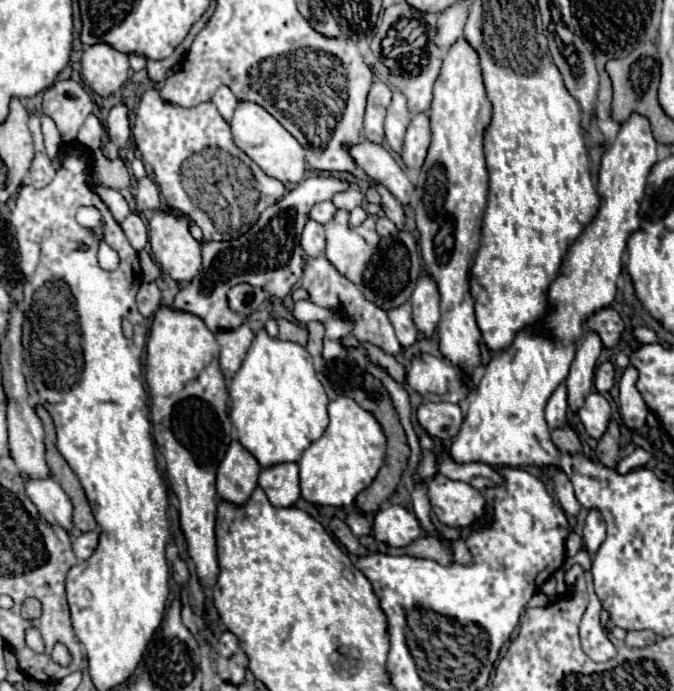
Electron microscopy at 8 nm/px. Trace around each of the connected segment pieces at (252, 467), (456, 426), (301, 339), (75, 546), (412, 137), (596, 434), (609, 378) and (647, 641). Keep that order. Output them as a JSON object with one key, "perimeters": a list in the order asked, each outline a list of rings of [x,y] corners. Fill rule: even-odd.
{"perimeters":[[[[232,440],[216,472],[218,494],[228,502],[244,504],[258,484],[258,474],[258,460],[238,440]]],[[[422,402],[416,410],[416,420],[418,426],[432,438],[452,440],[464,422],[464,414],[458,404]]],[[[280,318],[278,328],[280,328],[280,338],[284,340],[292,340],[302,346],[308,342],[308,328],[302,324],[294,324],[294,322],[288,322],[286,318]]],[[[92,530],[92,532],[80,534],[72,540],[72,550],[78,560],[86,560],[94,552],[94,548],[98,544],[98,534],[100,534],[100,530]]],[[[424,112],[412,116],[412,122],[406,130],[406,138],[400,154],[404,164],[412,170],[420,170],[426,160],[428,146],[430,146],[430,126],[428,126],[428,114]]],[[[590,392],[582,404],[582,408],[576,412],[578,420],[584,424],[586,432],[592,436],[592,438],[600,438],[606,428],[608,428],[608,422],[610,422],[610,404],[608,400],[598,394],[598,392]]],[[[602,362],[596,370],[596,378],[594,378],[594,386],[598,392],[608,392],[614,386],[614,366],[610,362]]],[[[628,632],[624,642],[630,648],[646,648],[656,642],[656,634],[654,632]]]]}

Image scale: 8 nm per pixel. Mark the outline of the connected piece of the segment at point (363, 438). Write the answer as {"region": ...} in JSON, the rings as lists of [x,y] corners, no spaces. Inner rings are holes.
{"region":[[[338,396],[328,404],[330,424],[322,438],[312,442],[302,458],[300,466],[300,490],[302,498],[310,504],[348,508],[354,504],[358,492],[368,488],[384,462],[386,438],[380,424],[370,412],[364,412],[352,398]]]}

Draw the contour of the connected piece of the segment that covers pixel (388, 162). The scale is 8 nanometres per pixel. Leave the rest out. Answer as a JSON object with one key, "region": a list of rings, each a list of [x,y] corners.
{"region":[[[364,140],[362,144],[350,148],[350,156],[372,180],[384,184],[398,198],[402,206],[410,204],[414,184],[408,180],[404,170],[396,164],[396,160],[382,146]]]}

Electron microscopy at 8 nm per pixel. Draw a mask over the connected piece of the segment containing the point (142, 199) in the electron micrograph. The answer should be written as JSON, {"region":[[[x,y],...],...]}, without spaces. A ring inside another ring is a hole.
{"region":[[[148,178],[138,180],[136,210],[138,210],[138,212],[158,210],[160,206],[162,206],[162,202],[160,202],[160,190],[158,190],[158,186],[156,186],[152,180],[148,180]]]}

